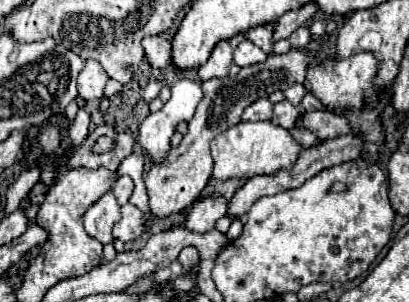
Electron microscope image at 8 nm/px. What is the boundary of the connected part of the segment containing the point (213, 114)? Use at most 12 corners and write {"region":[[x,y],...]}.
{"region":[[329,34],[201,84],[183,142],[145,174],[151,214],[185,212],[213,170],[211,140],[275,90],[303,84]]}

